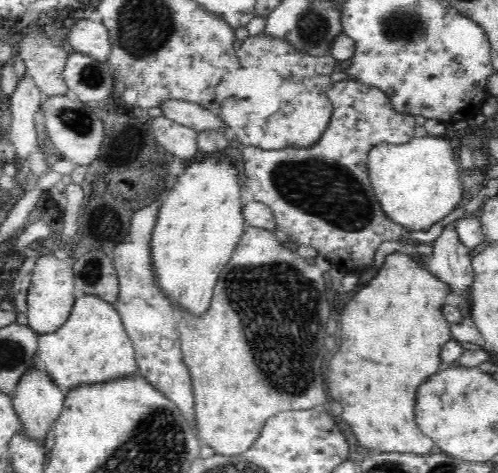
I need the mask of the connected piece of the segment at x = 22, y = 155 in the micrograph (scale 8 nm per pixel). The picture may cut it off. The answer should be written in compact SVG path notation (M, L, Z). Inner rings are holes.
M27 72L22 78L18 78L18 82L16 82L16 86L14 86L12 94L10 94L9 110L10 116L12 116L12 120L10 120L10 130L12 132L10 140L17 152L17 159L28 159L30 154L41 147L38 142L34 123L36 113L39 112L40 98L42 98L40 91L38 85L34 82L32 76L30 76L30 73Z

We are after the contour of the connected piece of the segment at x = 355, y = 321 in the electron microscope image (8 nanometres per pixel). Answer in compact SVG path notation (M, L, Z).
M392 252L392 254L386 254L384 256L384 262L382 267L378 269L371 269L368 274L364 286L360 286L342 306L342 312L340 312L340 344L338 344L338 350L336 354L328 360L326 364L326 371L324 371L324 389L327 391L328 396L336 400L340 406L342 406L342 416L344 422L352 428L354 436L357 438L358 444L365 448L372 448L374 450L382 451L414 451L415 454L432 454L432 451L438 450L433 444L430 437L426 436L416 424L413 415L415 388L430 374L435 373L440 369L443 364L439 362L439 346L442 343L450 341L451 330L450 323L446 320L442 308L446 305L446 296L451 292L450 285L438 278L438 275L430 271L426 266L424 258L414 257L412 254L404 254L404 252Z

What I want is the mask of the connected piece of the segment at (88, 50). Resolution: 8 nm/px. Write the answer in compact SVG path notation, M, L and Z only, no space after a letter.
M80 20L70 24L72 32L68 34L66 47L70 51L76 51L91 56L94 60L106 62L111 54L112 46L109 38L109 30L101 22Z

